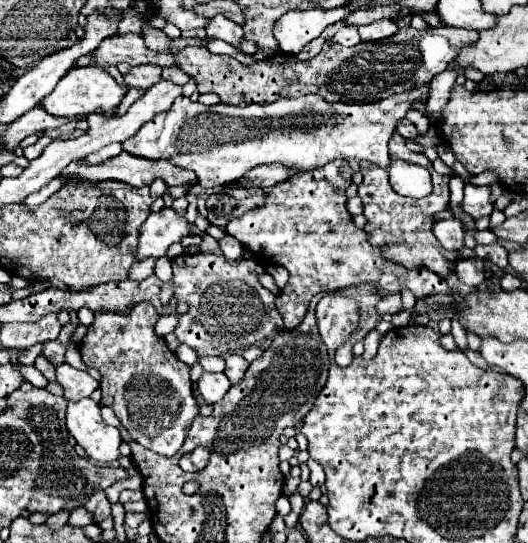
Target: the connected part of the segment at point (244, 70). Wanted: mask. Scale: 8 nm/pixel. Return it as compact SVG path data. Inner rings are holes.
M404 27L392 37L372 43L358 43L350 49L326 41L322 51L310 61L300 61L292 55L278 53L262 63L242 65L230 55L212 55L206 47L196 45L176 51L174 57L176 65L196 81L198 93L216 93L226 105L244 107L250 103L272 103L280 97L298 97L310 93L320 95L328 103L370 103L412 89L414 85L428 83L434 75L442 73L448 63L454 61L458 49L462 49L462 45L470 45L474 37L478 37L476 31L468 29L428 27L426 31L416 31L412 27Z

